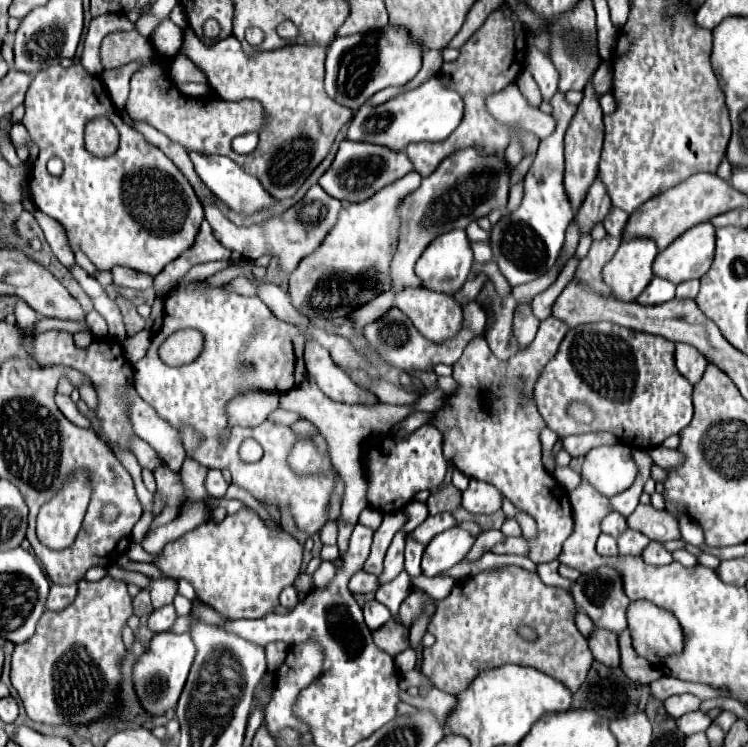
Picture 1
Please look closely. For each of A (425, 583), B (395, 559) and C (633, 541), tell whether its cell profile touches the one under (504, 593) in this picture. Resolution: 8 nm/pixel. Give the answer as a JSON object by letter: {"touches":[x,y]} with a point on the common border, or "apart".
{"A":{"touches":[447,596]},"B":"apart","C":"apart"}

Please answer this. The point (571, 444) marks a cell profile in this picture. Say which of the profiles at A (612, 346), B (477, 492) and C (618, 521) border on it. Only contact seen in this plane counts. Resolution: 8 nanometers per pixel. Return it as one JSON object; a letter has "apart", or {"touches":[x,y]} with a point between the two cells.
{"A":{"touches":[594,431]},"B":"apart","C":"apart"}

